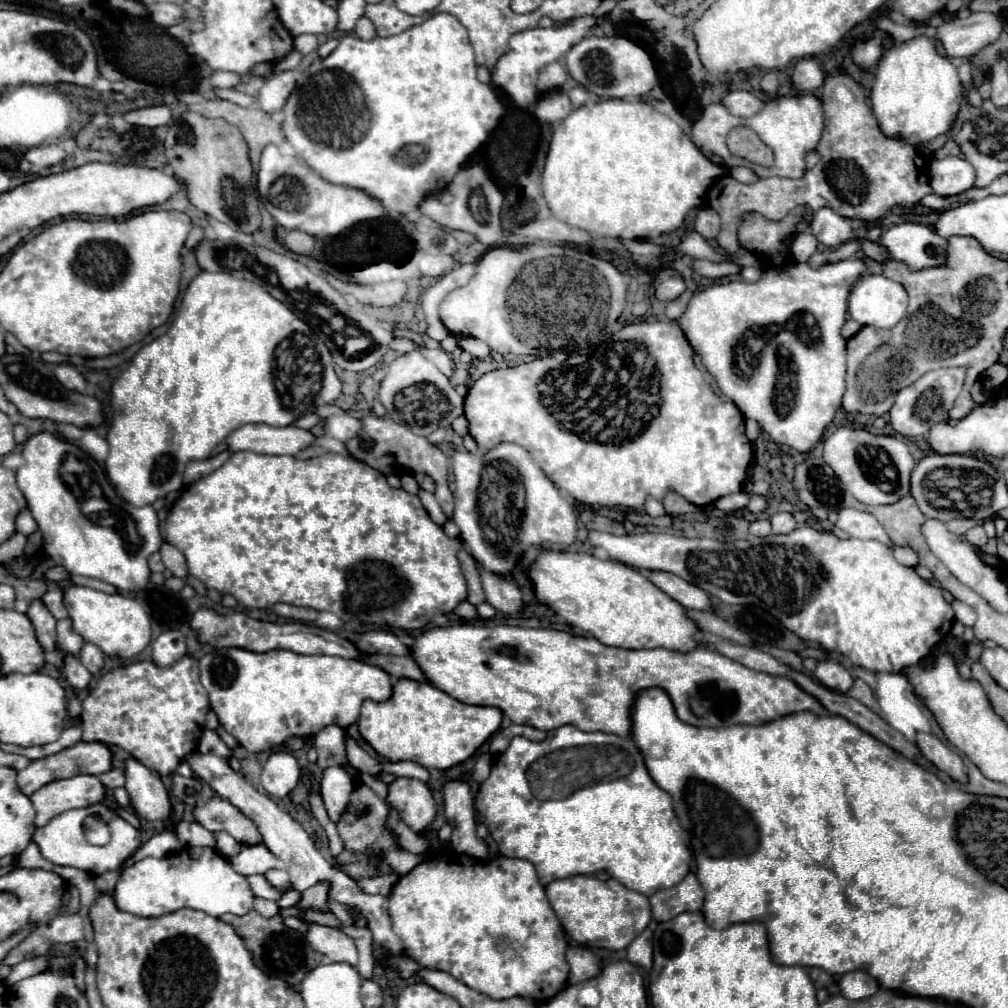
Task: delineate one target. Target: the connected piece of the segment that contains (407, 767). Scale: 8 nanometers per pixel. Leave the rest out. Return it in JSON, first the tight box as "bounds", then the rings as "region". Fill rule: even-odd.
{"bounds":[385,762,429,782],"region":[[[385,762],[385,772],[391,772],[395,776],[415,778],[415,780],[421,780],[421,782],[429,780],[429,772],[415,762]]]}

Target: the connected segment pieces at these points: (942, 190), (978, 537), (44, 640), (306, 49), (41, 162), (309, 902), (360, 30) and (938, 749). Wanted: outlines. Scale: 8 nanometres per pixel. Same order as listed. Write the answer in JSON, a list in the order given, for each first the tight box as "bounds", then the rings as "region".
[{"bounds":[931,156,975,196],"region":[[[959,156],[931,162],[931,186],[937,196],[955,196],[969,190],[975,182],[975,168]]]},{"bounds":[965,526,987,548],"region":[[[975,526],[975,528],[971,528],[971,530],[965,534],[965,538],[967,538],[973,546],[977,546],[977,548],[981,548],[981,546],[987,544],[987,534],[985,534],[983,526]]]},{"bounds":[27,600,57,652],"region":[[[31,600],[27,616],[33,622],[35,632],[37,632],[37,640],[41,642],[41,646],[45,648],[45,652],[55,650],[55,640],[57,640],[55,624],[57,624],[57,620],[51,616],[51,612],[47,610],[47,606],[41,600]]]},{"bounds":[293,34,319,56],"region":[[[303,34],[303,36],[297,36],[297,38],[293,40],[293,44],[295,44],[295,48],[305,56],[305,54],[317,50],[319,38],[317,38],[317,36],[311,36],[311,34]]]},{"bounds":[27,144,65,168],"region":[[[51,144],[51,146],[37,146],[37,148],[31,148],[27,152],[27,158],[31,160],[33,166],[37,168],[45,168],[45,166],[53,166],[53,164],[59,164],[63,162],[65,158],[65,150],[57,144]]]},{"bounds":[297,882,329,908],"region":[[[317,882],[315,886],[311,886],[303,892],[303,898],[297,906],[299,908],[319,908],[319,906],[325,908],[327,906],[327,894],[329,894],[329,884]]]},{"bounds":[355,16,375,40],"region":[[[365,16],[357,20],[357,26],[355,26],[355,36],[359,36],[361,40],[371,40],[375,38],[375,26],[371,24],[371,20],[367,20]]]},{"bounds":[917,732,967,782],"region":[[[919,732],[917,734],[917,746],[919,746],[921,754],[929,762],[933,762],[941,772],[949,774],[953,780],[967,782],[963,760],[959,758],[959,754],[955,754],[953,750],[949,750],[937,736],[933,736],[929,732]]]}]

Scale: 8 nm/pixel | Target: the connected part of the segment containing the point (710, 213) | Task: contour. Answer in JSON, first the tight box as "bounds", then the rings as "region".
{"bounds":[695,208,719,238],"region":[[[699,208],[697,218],[695,218],[695,230],[703,238],[715,238],[719,232],[719,214],[713,208]]]}

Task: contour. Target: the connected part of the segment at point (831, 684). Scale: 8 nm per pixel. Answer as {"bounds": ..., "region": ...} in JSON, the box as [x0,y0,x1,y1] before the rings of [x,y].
{"bounds":[815,660,853,692],"region":[[[833,660],[819,662],[817,670],[815,670],[815,678],[823,686],[827,686],[827,688],[831,688],[835,692],[847,692],[853,686],[851,674],[839,662],[833,662]]]}

